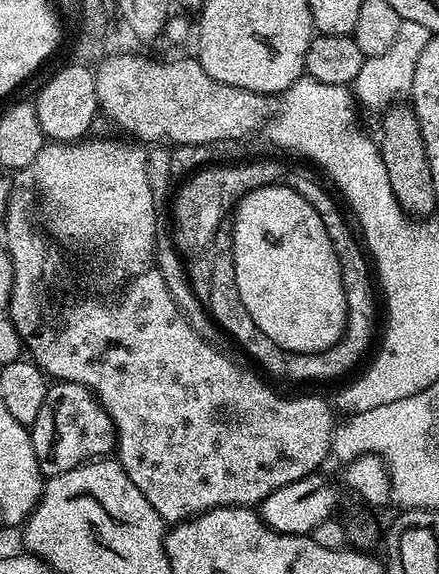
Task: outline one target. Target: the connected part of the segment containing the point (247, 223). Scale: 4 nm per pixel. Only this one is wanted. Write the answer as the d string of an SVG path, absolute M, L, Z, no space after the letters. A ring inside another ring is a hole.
M277 184L273 186L254 186L252 191L239 198L236 209L233 211L232 220L233 231L233 252L236 288L240 292L240 300L244 300L244 308L248 308L248 316L256 320L256 328L264 332L276 343L281 350L285 350L287 355L294 353L319 353L320 351L332 348L345 332L346 322L346 296L344 287L341 284L340 264L337 262L336 252L333 250L333 242L328 238L324 224L321 223L320 216L315 208L298 195L292 187L287 184Z

